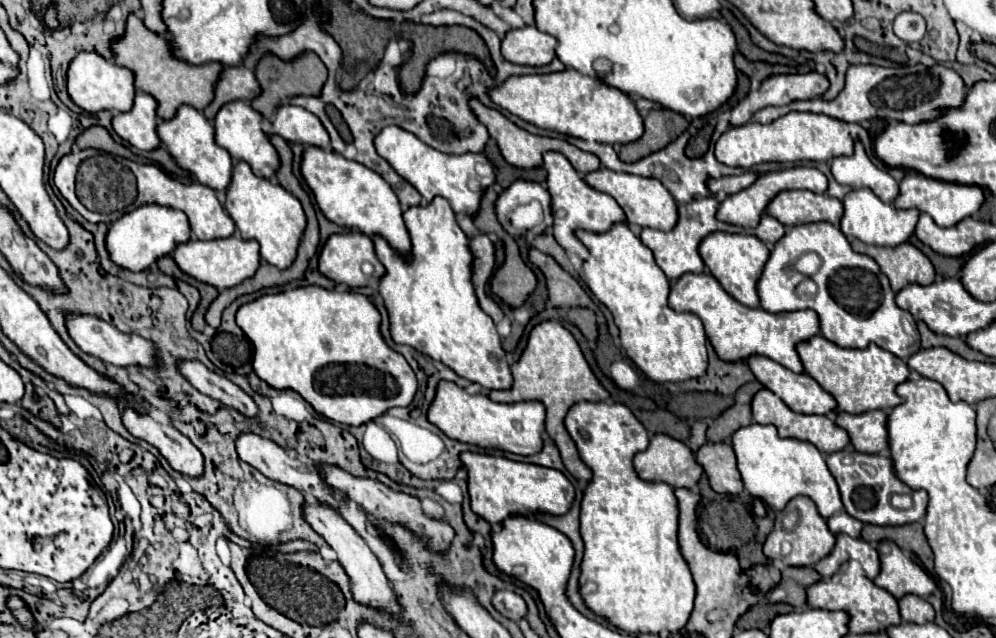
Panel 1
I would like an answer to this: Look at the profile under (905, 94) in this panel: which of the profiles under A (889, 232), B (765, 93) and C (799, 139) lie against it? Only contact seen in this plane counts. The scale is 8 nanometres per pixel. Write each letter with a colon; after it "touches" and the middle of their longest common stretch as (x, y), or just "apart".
A: apart
B: touches (785, 104)
C: touches (807, 111)

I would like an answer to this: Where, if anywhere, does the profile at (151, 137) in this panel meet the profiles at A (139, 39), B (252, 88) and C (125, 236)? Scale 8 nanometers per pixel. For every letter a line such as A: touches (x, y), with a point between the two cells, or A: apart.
A: touches (154, 98)
B: apart
C: apart

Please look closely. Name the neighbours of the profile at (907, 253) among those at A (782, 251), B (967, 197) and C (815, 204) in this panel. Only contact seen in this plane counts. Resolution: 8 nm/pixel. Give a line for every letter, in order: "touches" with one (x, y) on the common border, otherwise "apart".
A: touches (875, 261)
B: apart
C: apart

